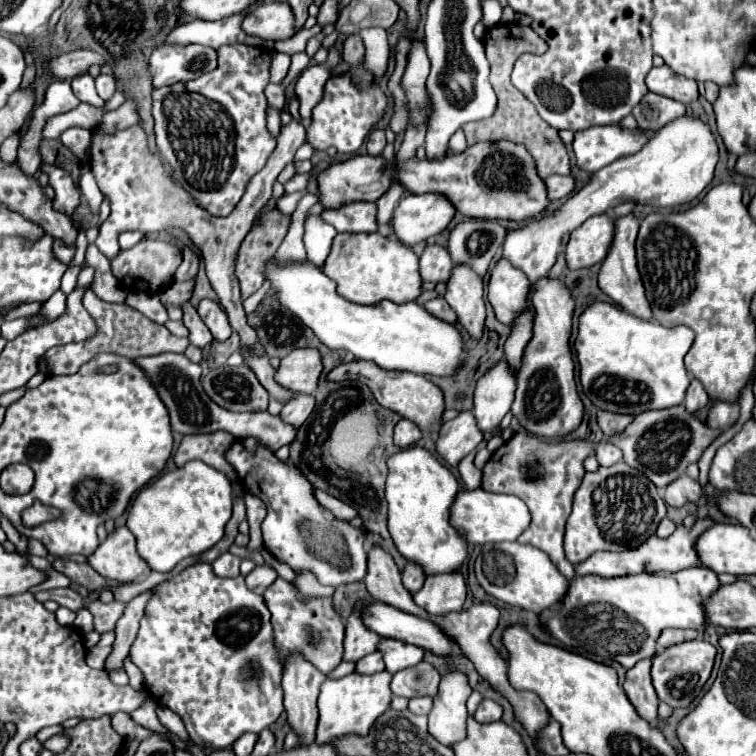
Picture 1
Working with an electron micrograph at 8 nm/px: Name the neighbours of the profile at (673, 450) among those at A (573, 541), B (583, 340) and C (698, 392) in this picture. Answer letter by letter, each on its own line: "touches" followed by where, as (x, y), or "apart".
A: touches (642, 472)
B: touches (658, 408)
C: touches (687, 410)

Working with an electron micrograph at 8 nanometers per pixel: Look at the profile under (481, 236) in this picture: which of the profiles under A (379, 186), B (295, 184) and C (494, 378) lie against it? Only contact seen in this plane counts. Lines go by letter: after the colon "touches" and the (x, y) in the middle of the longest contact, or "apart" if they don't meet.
A: touches (482, 218)
B: apart
C: apart

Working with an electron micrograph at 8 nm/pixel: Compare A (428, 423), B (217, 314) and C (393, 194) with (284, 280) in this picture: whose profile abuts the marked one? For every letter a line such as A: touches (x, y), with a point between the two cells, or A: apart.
A: touches (392, 370)
B: apart
C: apart

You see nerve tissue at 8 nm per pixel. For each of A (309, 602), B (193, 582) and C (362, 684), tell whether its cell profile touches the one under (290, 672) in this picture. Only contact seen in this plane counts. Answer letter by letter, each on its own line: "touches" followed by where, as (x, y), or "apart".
A: touches (307, 661)
B: touches (281, 688)
C: touches (317, 709)

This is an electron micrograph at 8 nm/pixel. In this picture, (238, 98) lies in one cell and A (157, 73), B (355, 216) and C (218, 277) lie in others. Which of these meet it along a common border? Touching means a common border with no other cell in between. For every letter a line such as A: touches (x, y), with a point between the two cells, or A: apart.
A: touches (197, 76)
B: apart
C: touches (197, 202)

